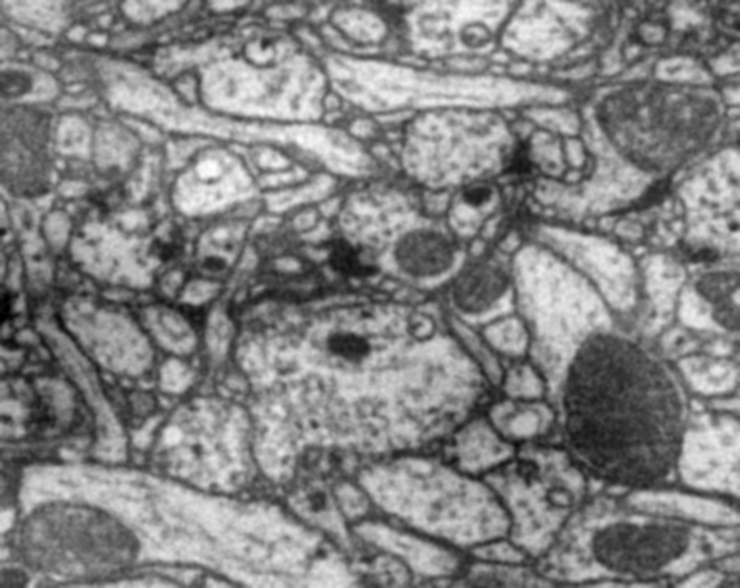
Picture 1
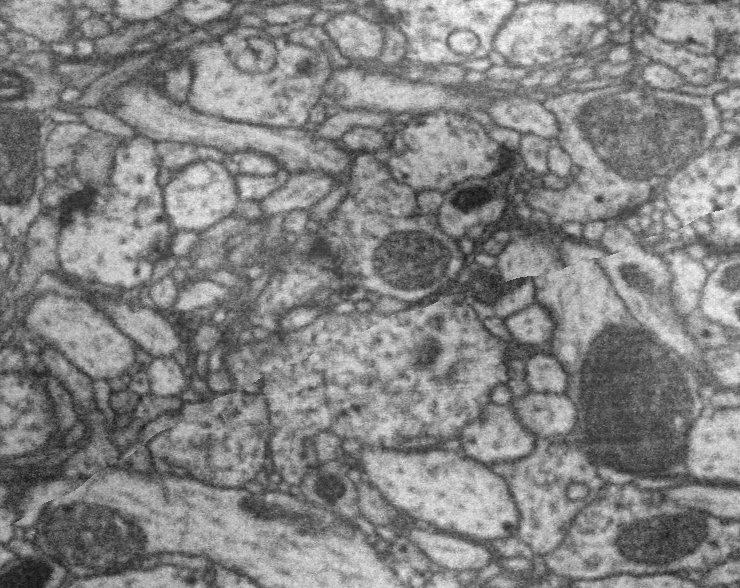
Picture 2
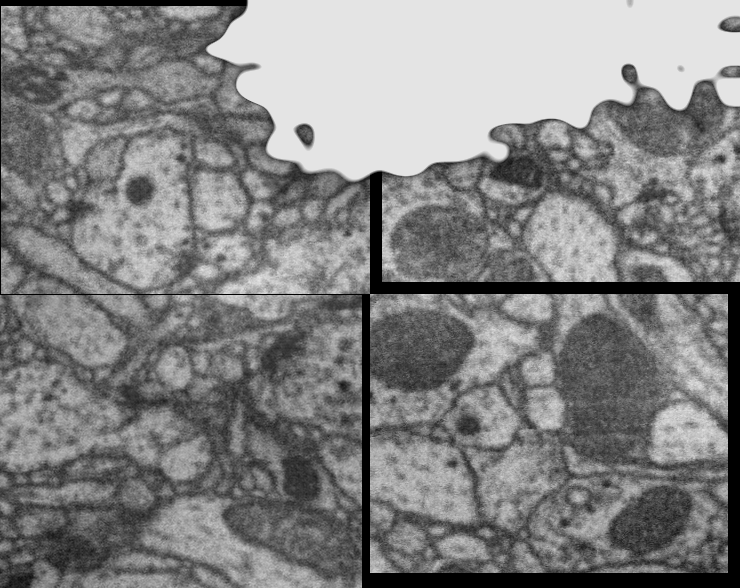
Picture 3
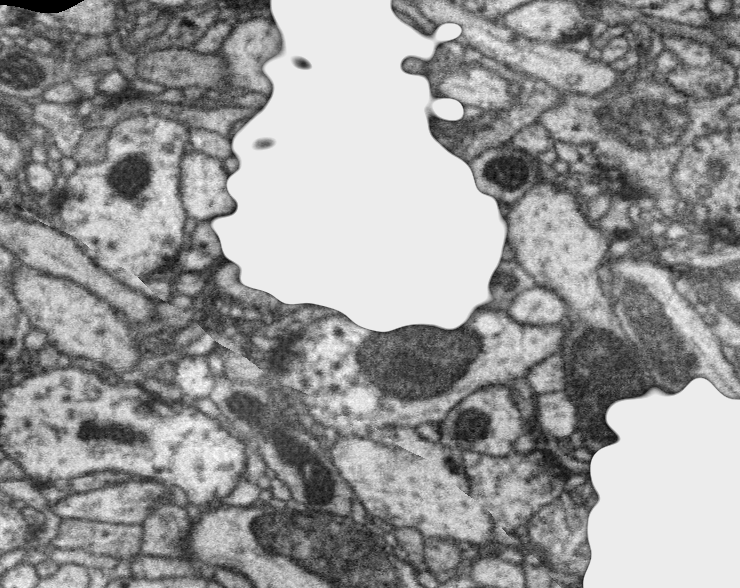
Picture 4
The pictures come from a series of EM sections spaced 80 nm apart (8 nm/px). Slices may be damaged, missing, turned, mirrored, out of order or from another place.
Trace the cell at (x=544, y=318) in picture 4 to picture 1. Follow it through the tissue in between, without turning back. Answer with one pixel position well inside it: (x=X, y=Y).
(x=510, y=338)

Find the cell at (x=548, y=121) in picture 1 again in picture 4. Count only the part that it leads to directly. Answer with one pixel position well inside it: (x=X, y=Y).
(x=477, y=86)

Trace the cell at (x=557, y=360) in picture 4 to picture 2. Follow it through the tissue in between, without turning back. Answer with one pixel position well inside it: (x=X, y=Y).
(x=543, y=372)

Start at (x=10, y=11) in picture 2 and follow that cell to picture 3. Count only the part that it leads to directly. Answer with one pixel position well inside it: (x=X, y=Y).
(x=75, y=12)

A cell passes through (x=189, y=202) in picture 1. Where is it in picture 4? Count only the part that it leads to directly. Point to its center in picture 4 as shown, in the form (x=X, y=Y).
(x=207, y=189)

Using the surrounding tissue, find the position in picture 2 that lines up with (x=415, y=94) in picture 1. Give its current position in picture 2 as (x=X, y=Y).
(x=401, y=100)

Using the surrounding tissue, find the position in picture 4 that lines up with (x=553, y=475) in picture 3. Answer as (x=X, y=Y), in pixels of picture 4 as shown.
(x=553, y=481)

